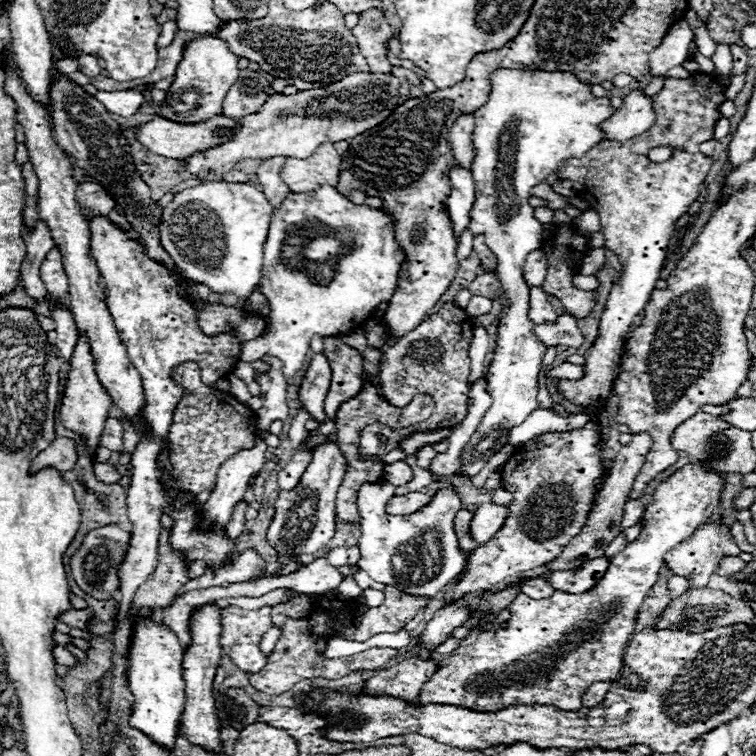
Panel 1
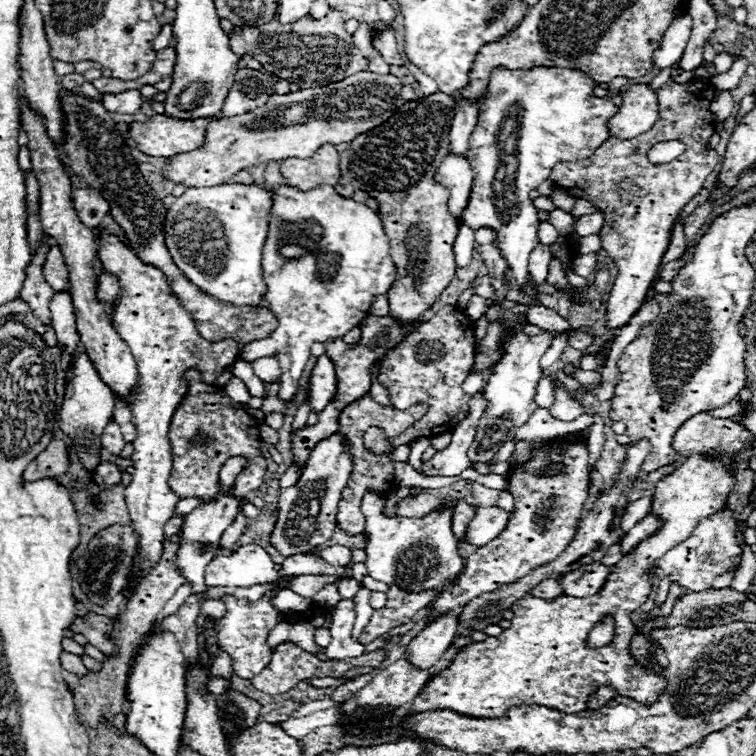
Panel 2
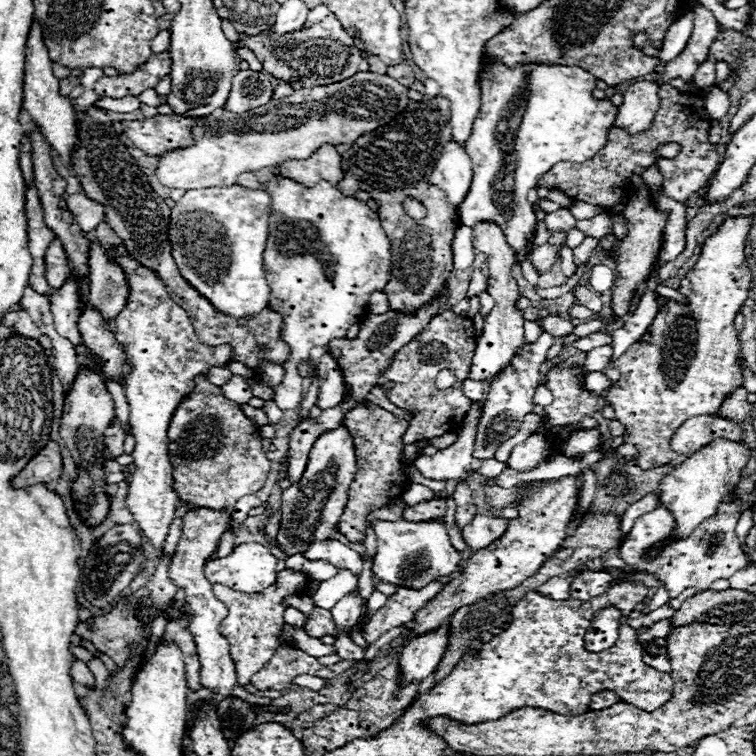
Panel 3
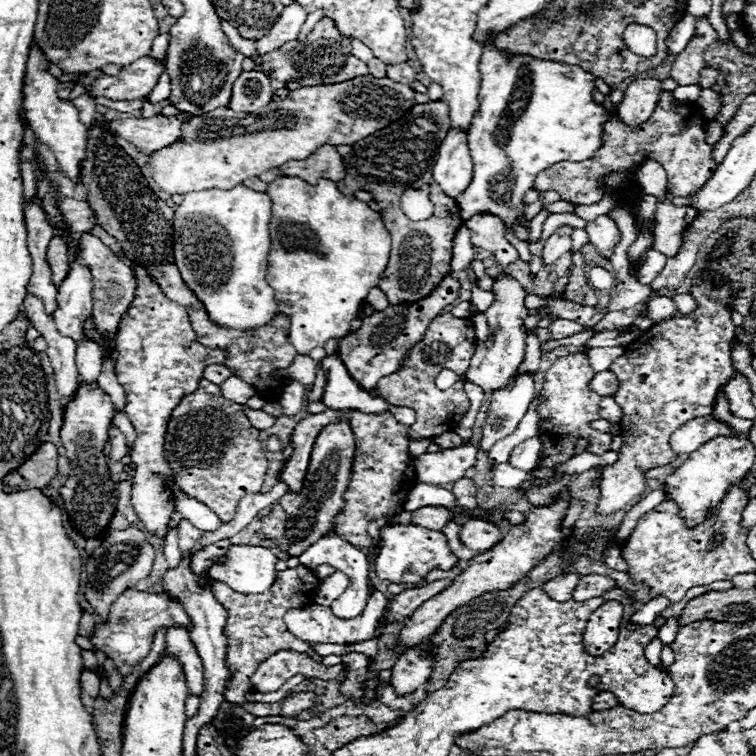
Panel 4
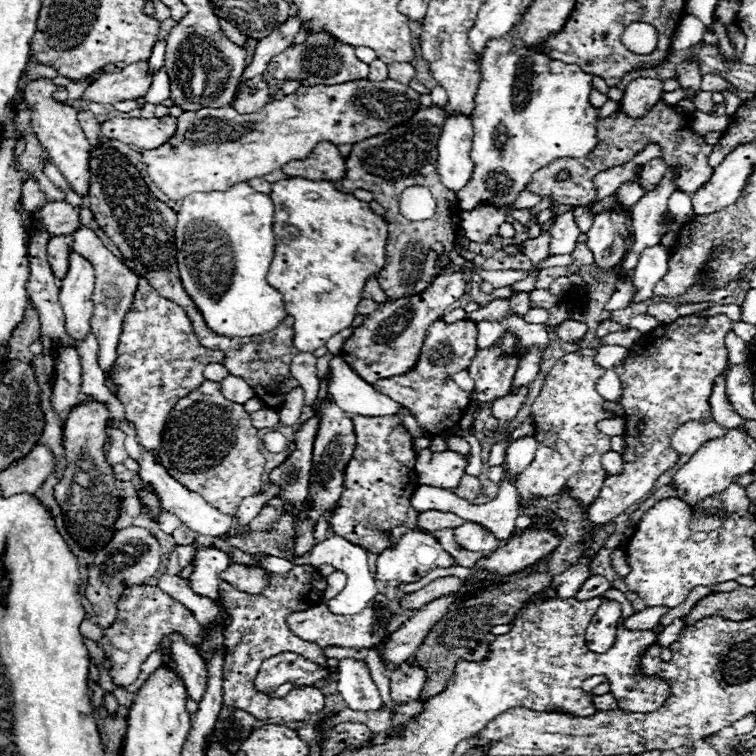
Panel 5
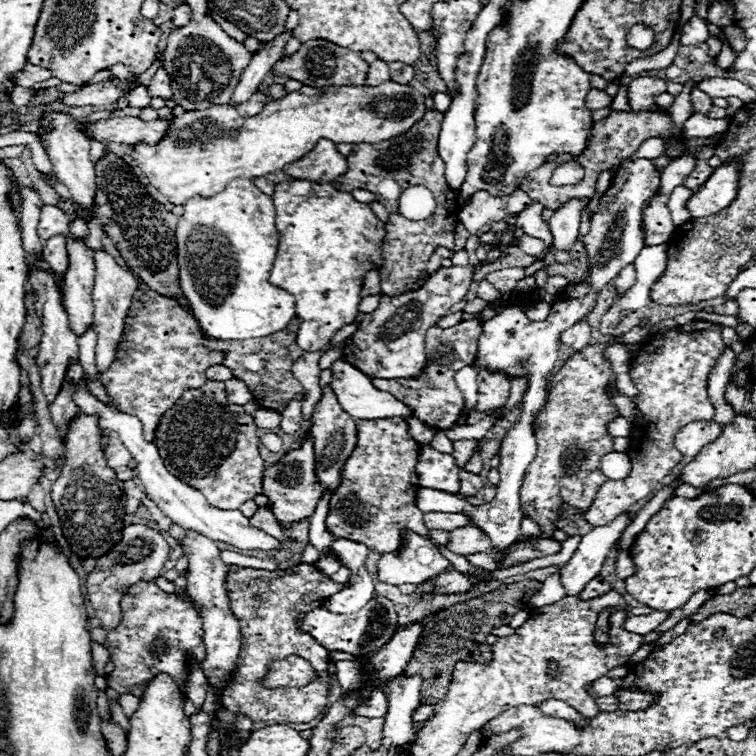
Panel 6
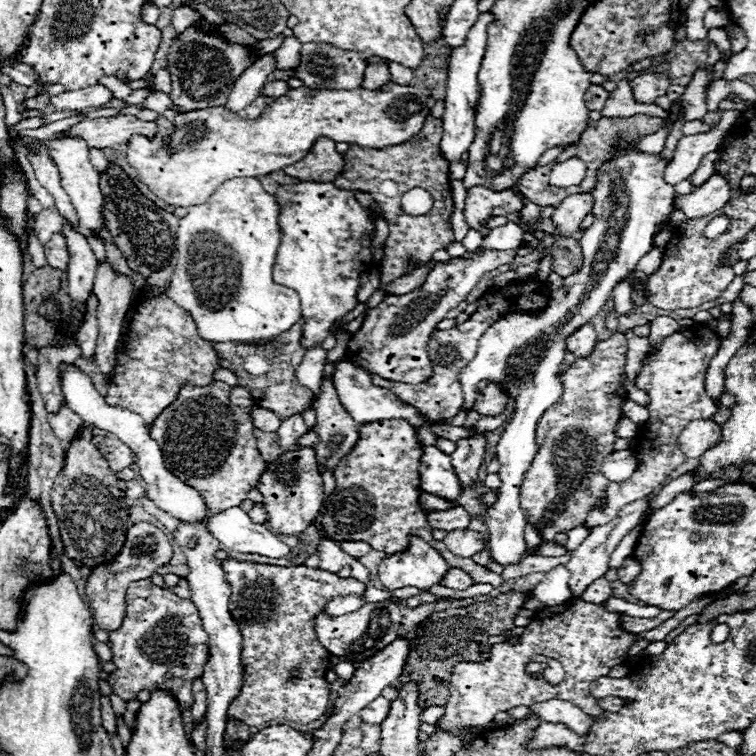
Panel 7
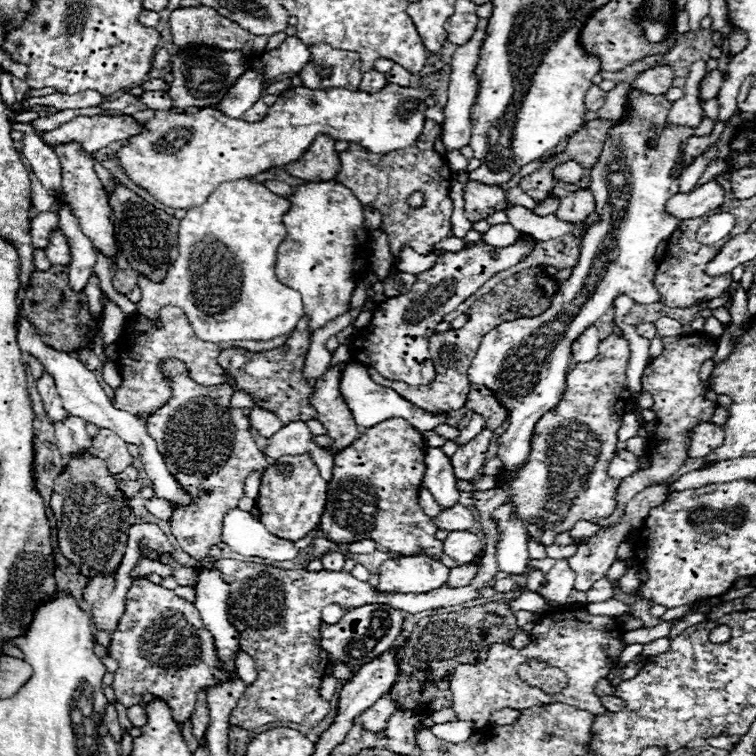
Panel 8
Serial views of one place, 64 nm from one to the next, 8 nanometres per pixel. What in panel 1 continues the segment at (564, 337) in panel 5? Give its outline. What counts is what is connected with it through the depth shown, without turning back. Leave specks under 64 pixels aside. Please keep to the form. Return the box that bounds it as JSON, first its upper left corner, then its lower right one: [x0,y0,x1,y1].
[528,288,558,324]

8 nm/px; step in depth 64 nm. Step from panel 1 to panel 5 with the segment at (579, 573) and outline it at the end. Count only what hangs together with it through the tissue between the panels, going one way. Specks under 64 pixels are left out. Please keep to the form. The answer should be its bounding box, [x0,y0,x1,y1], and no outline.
[574,576,612,600]

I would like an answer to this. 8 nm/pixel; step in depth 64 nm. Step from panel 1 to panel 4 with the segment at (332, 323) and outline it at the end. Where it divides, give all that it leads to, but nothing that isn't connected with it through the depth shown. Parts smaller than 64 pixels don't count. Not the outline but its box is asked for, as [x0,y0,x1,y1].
[266,176,390,416]

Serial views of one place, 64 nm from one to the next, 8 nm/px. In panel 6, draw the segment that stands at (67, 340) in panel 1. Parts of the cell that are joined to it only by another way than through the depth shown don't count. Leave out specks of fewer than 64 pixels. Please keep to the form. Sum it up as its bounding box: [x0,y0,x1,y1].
[64,236,94,334]

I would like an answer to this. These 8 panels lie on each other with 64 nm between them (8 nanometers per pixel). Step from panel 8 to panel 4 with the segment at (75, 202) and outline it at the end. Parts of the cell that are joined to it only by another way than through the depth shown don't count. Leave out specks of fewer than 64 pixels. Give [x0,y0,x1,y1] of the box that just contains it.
[24,44,88,182]

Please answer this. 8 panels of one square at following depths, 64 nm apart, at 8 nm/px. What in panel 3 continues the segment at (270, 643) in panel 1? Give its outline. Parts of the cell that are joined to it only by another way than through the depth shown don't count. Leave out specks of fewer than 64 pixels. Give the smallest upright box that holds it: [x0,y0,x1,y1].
[284,626,336,658]

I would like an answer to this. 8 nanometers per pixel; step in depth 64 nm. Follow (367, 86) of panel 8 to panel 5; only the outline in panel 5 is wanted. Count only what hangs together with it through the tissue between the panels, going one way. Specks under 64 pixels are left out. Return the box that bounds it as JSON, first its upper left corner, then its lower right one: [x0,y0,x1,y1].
[370,60,388,82]

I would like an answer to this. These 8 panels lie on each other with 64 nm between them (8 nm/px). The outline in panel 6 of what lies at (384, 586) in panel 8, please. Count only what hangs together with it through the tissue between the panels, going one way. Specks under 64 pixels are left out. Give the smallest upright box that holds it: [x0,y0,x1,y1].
[378,532,450,584]

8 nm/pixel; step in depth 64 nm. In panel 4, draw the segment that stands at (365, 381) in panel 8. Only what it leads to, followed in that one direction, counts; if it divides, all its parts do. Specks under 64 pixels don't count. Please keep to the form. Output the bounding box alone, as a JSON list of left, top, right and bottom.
[322,356,390,412]

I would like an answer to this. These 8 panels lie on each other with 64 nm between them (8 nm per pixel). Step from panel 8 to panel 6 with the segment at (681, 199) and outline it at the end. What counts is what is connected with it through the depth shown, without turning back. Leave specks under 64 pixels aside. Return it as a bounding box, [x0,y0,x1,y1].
[686,164,738,218]

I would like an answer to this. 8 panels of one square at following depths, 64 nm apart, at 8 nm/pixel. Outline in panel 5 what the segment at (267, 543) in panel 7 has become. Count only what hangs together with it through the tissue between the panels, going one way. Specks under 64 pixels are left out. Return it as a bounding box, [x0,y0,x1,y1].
[108,420,246,538]

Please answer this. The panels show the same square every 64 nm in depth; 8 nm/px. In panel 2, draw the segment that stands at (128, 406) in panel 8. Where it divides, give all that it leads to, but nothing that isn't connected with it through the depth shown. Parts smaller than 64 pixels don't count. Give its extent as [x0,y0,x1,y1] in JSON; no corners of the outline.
[98,234,238,566]

